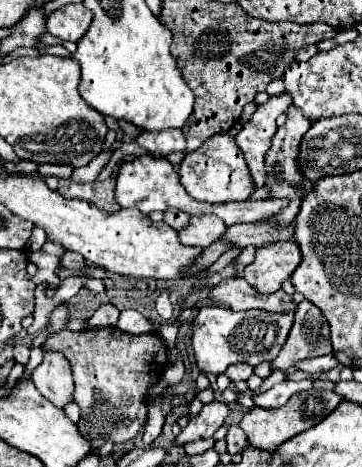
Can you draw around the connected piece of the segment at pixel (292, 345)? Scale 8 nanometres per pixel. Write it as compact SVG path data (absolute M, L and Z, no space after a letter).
M302 300L296 308L294 326L288 334L284 348L272 362L272 370L288 370L296 362L306 358L316 358L332 352L330 328L322 312L308 300Z

